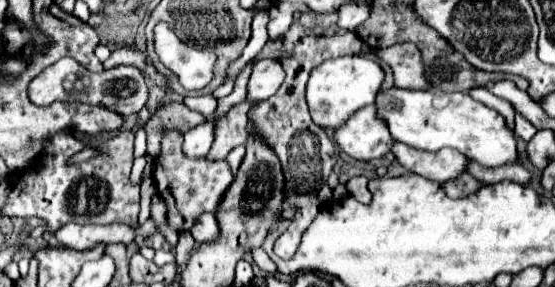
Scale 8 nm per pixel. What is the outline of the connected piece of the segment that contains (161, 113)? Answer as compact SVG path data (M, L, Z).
M183 102L163 104L157 110L157 114L153 114L145 124L147 148L149 148L147 152L151 154L151 158L157 158L161 154L161 138L167 130L179 130L181 134L185 134L203 122L205 122L205 116L189 110Z

